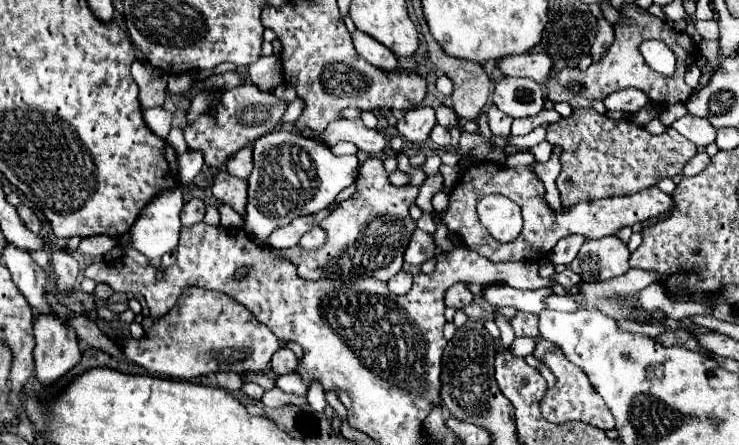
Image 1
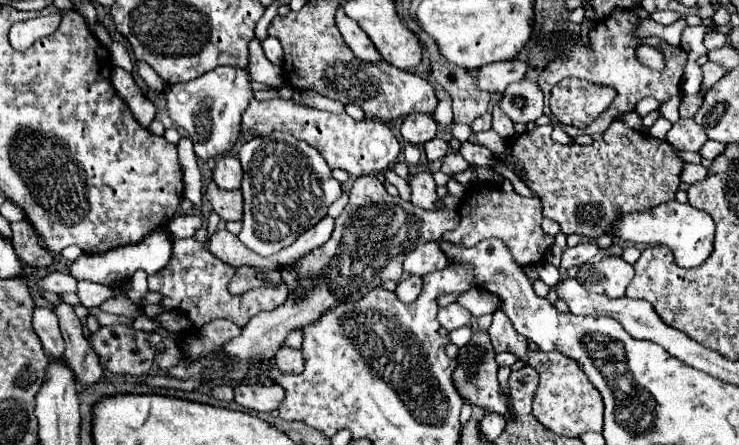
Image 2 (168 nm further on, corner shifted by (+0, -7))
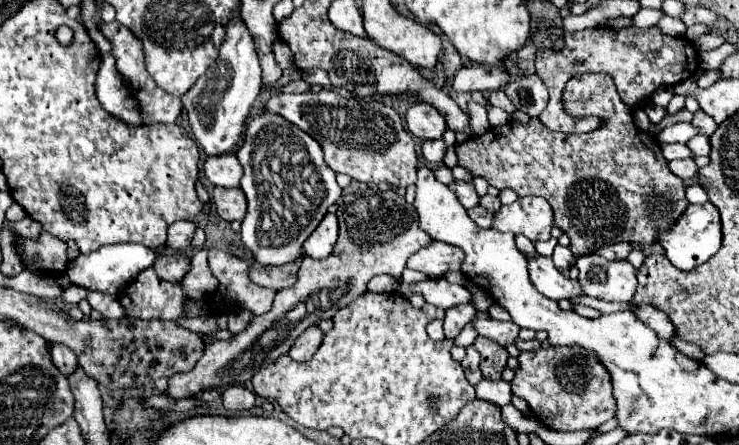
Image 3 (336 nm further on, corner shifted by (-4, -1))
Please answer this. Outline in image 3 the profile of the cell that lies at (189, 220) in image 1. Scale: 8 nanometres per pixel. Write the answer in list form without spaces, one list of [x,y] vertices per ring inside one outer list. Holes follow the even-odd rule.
[[[174,221],[168,227],[168,241],[166,247],[174,251],[186,251],[186,247],[192,243],[192,235],[196,231],[196,225],[192,221]]]

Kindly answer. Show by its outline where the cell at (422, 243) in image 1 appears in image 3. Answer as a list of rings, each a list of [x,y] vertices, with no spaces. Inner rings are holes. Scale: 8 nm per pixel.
[[[430,241],[426,247],[408,257],[406,267],[426,273],[428,277],[442,277],[448,271],[460,271],[464,261],[464,251],[454,245],[440,241]]]

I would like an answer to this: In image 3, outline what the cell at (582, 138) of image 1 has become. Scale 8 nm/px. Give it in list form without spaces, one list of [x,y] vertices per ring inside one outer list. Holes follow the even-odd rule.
[[[582,73],[570,79],[564,89],[564,103],[568,113],[574,113],[576,117],[600,117],[602,127],[584,135],[566,135],[550,131],[538,119],[528,123],[508,121],[504,125],[490,127],[484,135],[474,135],[456,145],[458,165],[472,177],[484,177],[496,189],[510,187],[518,193],[518,197],[544,197],[554,211],[554,225],[570,237],[570,251],[576,259],[620,241],[640,243],[644,247],[656,243],[658,231],[668,231],[690,205],[684,195],[684,181],[668,169],[668,161],[662,155],[656,135],[636,127],[632,109],[620,101],[612,77],[604,73]]]

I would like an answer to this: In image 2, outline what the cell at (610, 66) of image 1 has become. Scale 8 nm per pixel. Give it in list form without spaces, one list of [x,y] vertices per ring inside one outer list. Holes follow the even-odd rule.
[[[616,7],[606,19],[598,21],[596,27],[590,31],[590,41],[592,41],[592,49],[584,49],[582,43],[578,43],[568,55],[560,57],[560,59],[554,59],[548,63],[548,67],[544,69],[542,77],[540,77],[540,89],[544,91],[544,115],[550,117],[552,125],[560,125],[560,129],[564,129],[570,137],[574,135],[594,135],[594,133],[604,133],[610,123],[616,119],[618,113],[626,113],[626,111],[634,111],[636,103],[644,97],[654,97],[658,99],[660,103],[666,103],[668,99],[680,95],[680,83],[682,83],[682,75],[684,75],[684,67],[688,63],[688,53],[682,49],[682,47],[674,47],[674,45],[668,45],[666,41],[662,41],[660,37],[638,37],[636,35],[636,29],[640,27],[640,15],[636,15],[632,9],[622,9],[622,7]],[[642,43],[648,43],[648,45],[654,45],[656,49],[660,49],[664,55],[666,55],[666,69],[662,73],[658,71],[652,71],[652,69],[646,69],[644,65],[638,63],[636,59],[636,53],[634,49]],[[566,77],[578,77],[578,79],[586,79],[590,83],[596,83],[596,85],[606,85],[606,87],[612,87],[616,91],[616,97],[614,101],[610,103],[610,107],[600,113],[596,117],[596,121],[592,121],[588,127],[584,129],[578,129],[578,127],[572,127],[572,125],[564,125],[560,121],[556,121],[556,117],[552,115],[550,111],[550,105],[548,105],[548,99],[550,99],[550,89],[566,79]]]

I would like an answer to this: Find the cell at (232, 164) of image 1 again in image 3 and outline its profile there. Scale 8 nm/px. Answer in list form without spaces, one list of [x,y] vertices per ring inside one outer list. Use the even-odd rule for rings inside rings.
[[[234,155],[208,157],[204,161],[204,175],[212,185],[218,187],[238,187],[242,177],[242,167]]]

